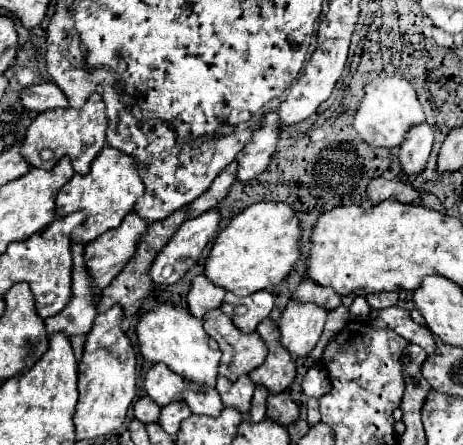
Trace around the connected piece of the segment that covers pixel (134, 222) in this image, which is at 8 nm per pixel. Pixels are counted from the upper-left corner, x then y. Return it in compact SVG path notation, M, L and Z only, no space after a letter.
M131 212L123 218L121 226L107 230L107 234L101 234L95 242L85 246L85 264L99 290L105 288L123 266L127 266L149 226L151 222L139 218L137 212Z

